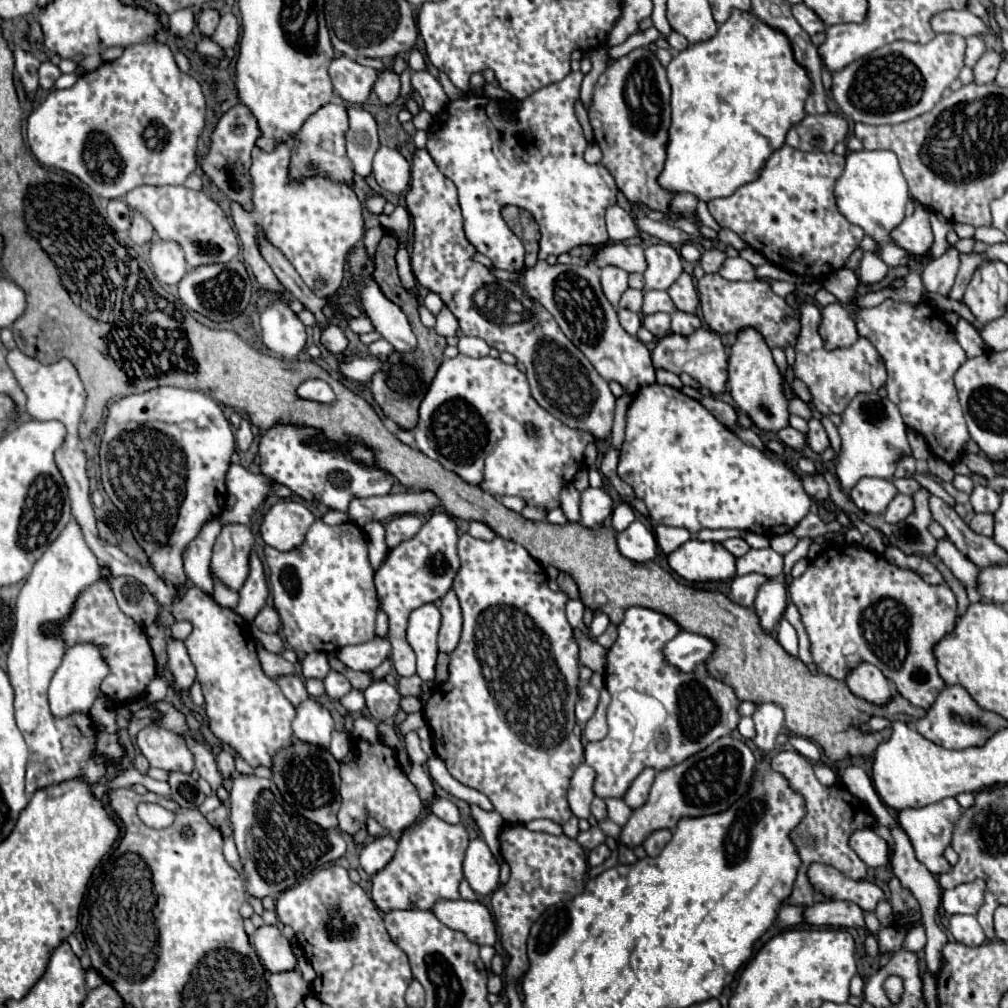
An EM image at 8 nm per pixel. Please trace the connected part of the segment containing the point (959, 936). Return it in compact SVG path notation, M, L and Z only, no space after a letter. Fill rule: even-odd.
M952 915L950 917L950 933L958 943L964 943L968 947L978 947L986 941L984 931L974 915Z

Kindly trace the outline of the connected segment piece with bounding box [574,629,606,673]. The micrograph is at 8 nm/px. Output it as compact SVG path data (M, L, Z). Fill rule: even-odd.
M574 629L574 637L580 645L580 663L592 669L594 673L604 673L606 667L606 649L584 635L580 629Z

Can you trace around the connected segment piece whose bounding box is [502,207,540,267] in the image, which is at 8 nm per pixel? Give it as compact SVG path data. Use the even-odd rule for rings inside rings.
M504 207L502 217L508 223L508 227L524 239L526 245L526 267L534 265L538 259L538 241L540 241L540 231L536 221L532 221L532 215L524 209L518 207Z

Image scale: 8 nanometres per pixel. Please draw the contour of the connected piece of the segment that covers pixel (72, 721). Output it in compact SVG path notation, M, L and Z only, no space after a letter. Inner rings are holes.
M70 519L70 523L54 539L54 543L48 545L44 555L36 561L16 601L16 627L12 647L8 651L6 673L14 689L16 725L22 731L30 749L30 759L26 767L28 795L32 795L36 789L56 785L74 777L86 777L90 783L96 783L100 781L100 777L106 775L104 759L96 757L94 753L96 729L92 725L92 719L84 713L76 713L64 719L56 719L52 717L52 713L48 713L48 683L52 679L52 673L58 669L66 647L58 633L44 635L40 629L48 621L60 623L72 611L72 605L82 589L96 583L100 577L102 575L96 555L86 545L76 519Z

